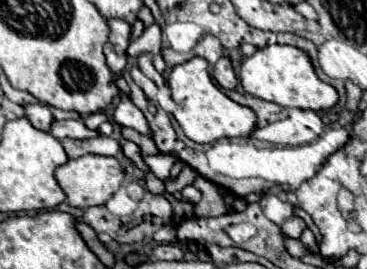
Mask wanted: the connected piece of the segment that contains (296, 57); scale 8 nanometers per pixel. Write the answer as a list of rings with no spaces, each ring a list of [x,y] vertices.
[[[265,46],[253,56],[243,58],[239,68],[239,80],[247,94],[275,102],[281,108],[301,108],[301,110],[329,110],[337,104],[337,92],[333,86],[321,82],[311,66],[309,56],[295,46]]]

